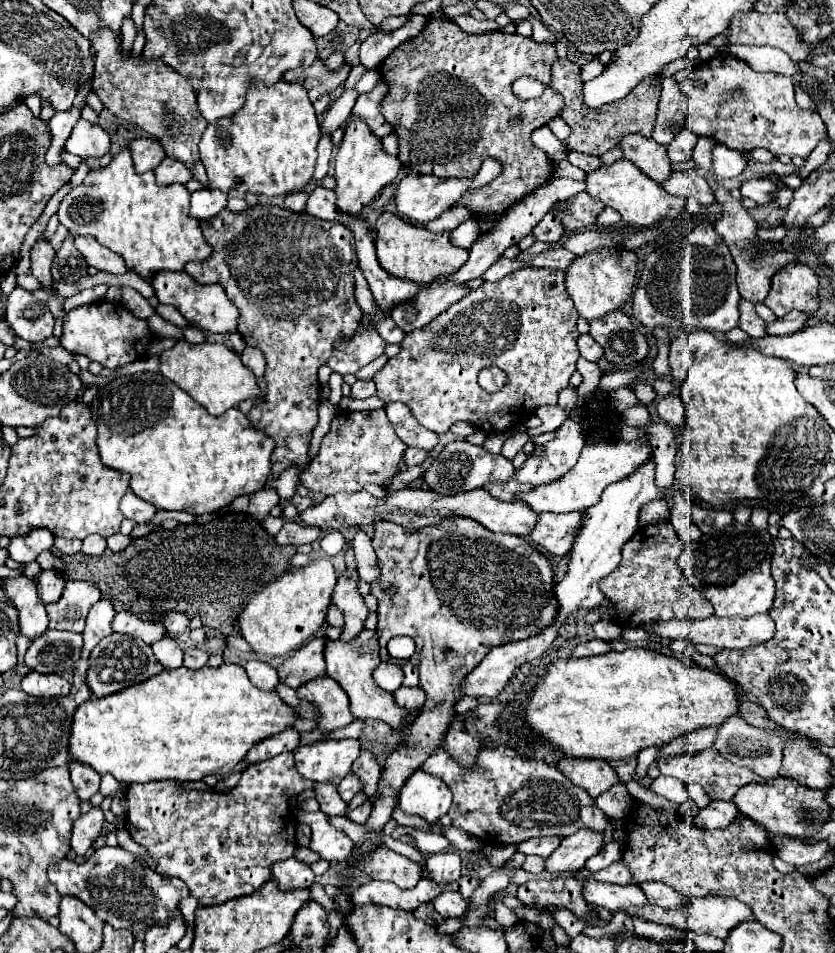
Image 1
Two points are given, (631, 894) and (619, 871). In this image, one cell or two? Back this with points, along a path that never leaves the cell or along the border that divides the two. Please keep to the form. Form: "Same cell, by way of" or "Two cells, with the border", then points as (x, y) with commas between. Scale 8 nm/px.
Two cells, with the border (579, 878), (593, 878), (594, 880), (600, 880), (600, 882), (609, 882), (612, 884), (619, 884), (622, 886), (633, 883)

